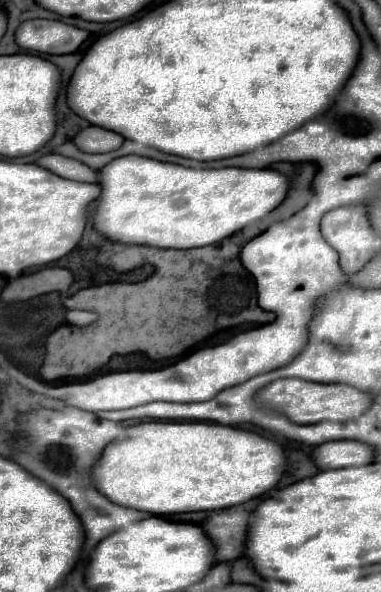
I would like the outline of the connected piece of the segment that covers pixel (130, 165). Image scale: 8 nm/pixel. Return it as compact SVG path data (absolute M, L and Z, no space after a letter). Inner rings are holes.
M122 156L98 172L102 194L94 216L94 226L112 240L124 244L148 244L158 248L200 248L220 242L272 212L288 192L288 180L276 170L254 168L186 168L158 162L144 156Z

